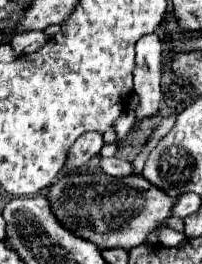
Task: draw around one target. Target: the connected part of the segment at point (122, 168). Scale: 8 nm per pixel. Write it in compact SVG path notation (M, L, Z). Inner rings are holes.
M100 157L100 167L106 175L112 175L112 177L128 177L128 175L134 175L134 167L130 161L124 161L124 159L118 159L118 157Z

